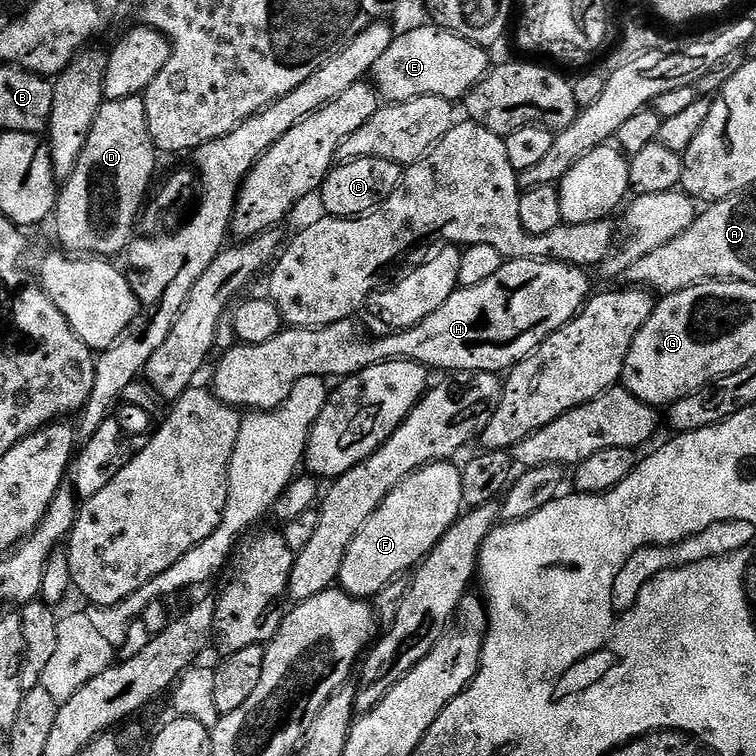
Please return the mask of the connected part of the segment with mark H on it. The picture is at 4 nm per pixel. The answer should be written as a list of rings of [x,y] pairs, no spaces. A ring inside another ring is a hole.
[[[510,260],[500,267],[498,274],[486,278],[479,286],[457,288],[430,318],[404,332],[373,338],[347,319],[325,328],[288,326],[270,342],[262,344],[237,343],[219,357],[220,365],[212,376],[210,388],[231,408],[272,412],[286,402],[302,378],[343,378],[382,362],[409,360],[429,370],[441,368],[448,372],[444,374],[504,374],[576,317],[594,292],[588,276],[585,269],[572,264]]]

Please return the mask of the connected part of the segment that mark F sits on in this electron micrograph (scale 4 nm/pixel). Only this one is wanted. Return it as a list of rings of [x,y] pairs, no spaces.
[[[441,462],[427,464],[425,468],[419,468],[414,474],[410,474],[398,487],[370,514],[370,522],[358,530],[354,542],[350,542],[350,550],[346,550],[346,558],[340,571],[339,587],[351,596],[361,598],[375,598],[378,593],[390,582],[401,579],[404,572],[411,573],[419,565],[424,557],[434,550],[434,546],[450,530],[452,523],[465,511],[462,498],[462,471],[455,468],[455,463]]]

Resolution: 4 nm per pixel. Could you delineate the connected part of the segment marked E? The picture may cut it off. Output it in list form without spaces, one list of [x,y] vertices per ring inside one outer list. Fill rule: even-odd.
[[[427,23],[401,36],[400,33],[393,35],[390,50],[386,50],[386,54],[382,54],[372,67],[370,76],[381,101],[401,104],[419,96],[437,96],[460,102],[483,76],[488,75],[489,53],[485,49],[435,23]]]

